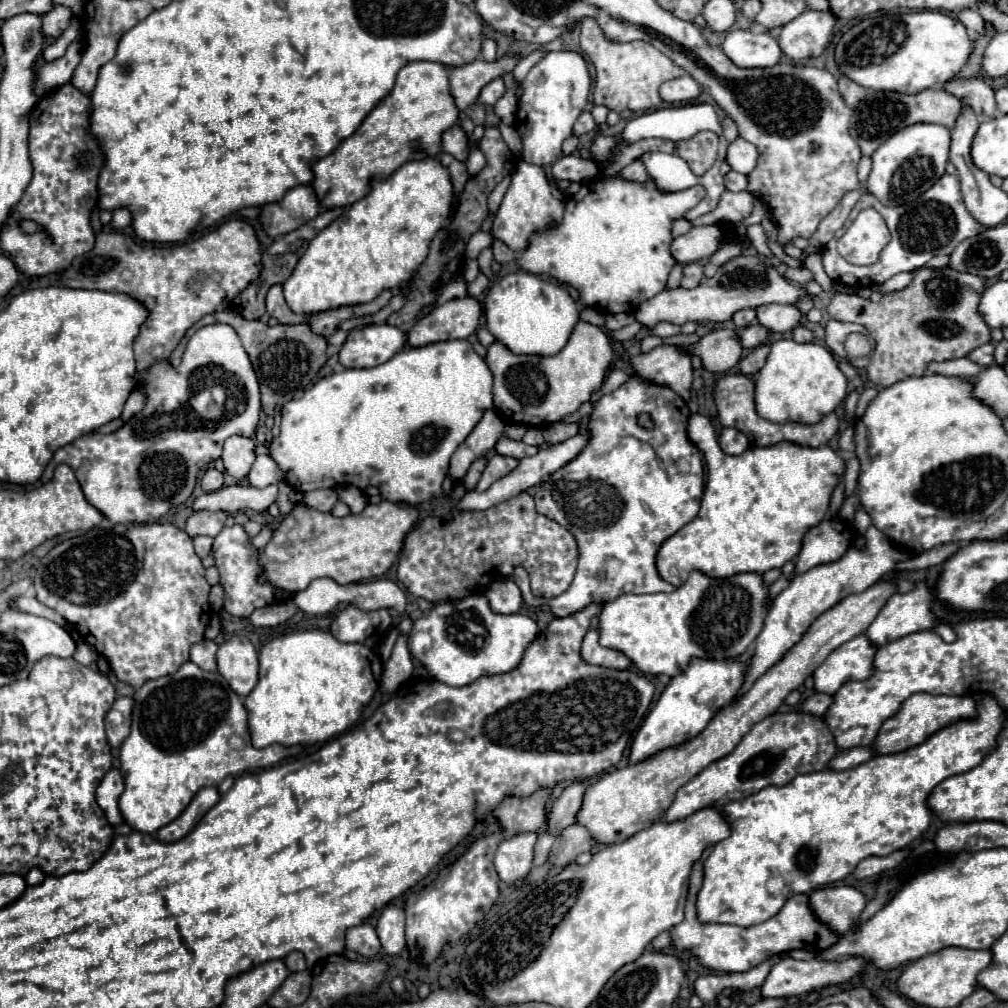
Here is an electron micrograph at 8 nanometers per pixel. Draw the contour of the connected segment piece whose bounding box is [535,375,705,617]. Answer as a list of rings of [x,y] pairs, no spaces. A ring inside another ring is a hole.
[[[635,375],[629,377],[613,393],[603,395],[593,405],[587,445],[575,459],[571,459],[567,465],[557,469],[535,493],[537,511],[549,519],[561,523],[563,527],[569,527],[569,531],[573,531],[573,535],[581,547],[581,559],[579,559],[577,573],[575,573],[571,587],[563,595],[547,601],[547,605],[551,607],[551,613],[555,617],[573,615],[573,613],[581,611],[583,607],[587,607],[589,603],[605,605],[625,593],[639,595],[639,593],[661,593],[661,591],[675,589],[673,585],[665,583],[659,577],[657,567],[655,567],[655,555],[667,537],[677,533],[697,515],[701,495],[703,495],[703,485],[705,485],[703,457],[701,457],[701,451],[687,437],[687,419],[689,419],[689,409],[675,391],[671,391],[665,385],[641,381]],[[639,413],[649,413],[655,421],[655,429],[651,429],[651,431],[643,429],[635,419]],[[657,457],[665,463],[665,467],[673,467],[669,471],[669,475],[665,475],[665,469],[661,467],[661,461]],[[679,459],[685,459],[691,465],[685,475],[681,475],[677,471]]]

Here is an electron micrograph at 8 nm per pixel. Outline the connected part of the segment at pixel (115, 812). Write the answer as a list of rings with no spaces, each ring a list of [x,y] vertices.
[[[111,769],[103,781],[99,783],[97,787],[97,793],[95,793],[95,799],[97,799],[97,805],[103,809],[107,821],[111,825],[119,825],[123,823],[121,819],[121,813],[119,813],[119,807],[117,807],[117,799],[123,791],[123,777],[117,769]]]

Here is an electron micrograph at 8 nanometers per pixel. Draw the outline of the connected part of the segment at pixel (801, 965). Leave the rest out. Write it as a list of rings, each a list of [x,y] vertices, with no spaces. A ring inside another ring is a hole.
[[[783,957],[779,963],[775,963],[767,975],[767,979],[761,985],[761,997],[793,997],[803,995],[813,989],[821,989],[827,985],[839,985],[847,981],[859,979],[861,971],[865,967],[863,959],[839,959],[837,963],[821,963],[821,959],[811,961],[797,961],[791,957]]]

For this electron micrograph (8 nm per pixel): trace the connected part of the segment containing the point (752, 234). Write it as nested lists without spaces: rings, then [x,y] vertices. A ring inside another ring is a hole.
[[[751,225],[751,227],[747,227],[747,239],[749,239],[751,245],[757,249],[759,255],[763,255],[763,257],[775,257],[773,251],[769,249],[769,245],[767,245],[767,237],[765,237],[761,225]]]

